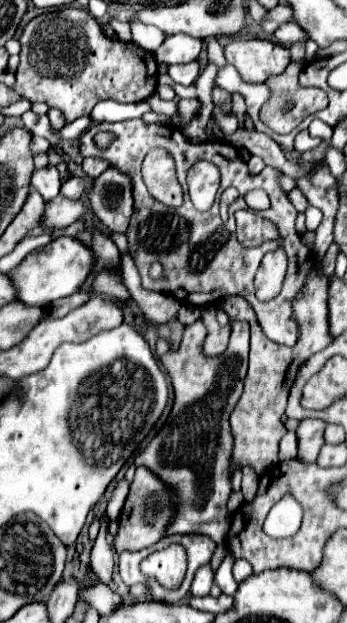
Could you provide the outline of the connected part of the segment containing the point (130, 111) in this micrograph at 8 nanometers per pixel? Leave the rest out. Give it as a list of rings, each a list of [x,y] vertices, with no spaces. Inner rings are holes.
[[[112,100],[98,102],[94,110],[90,112],[92,122],[120,122],[130,118],[142,118],[142,114],[150,112],[148,102],[136,102],[136,104],[120,104]]]

